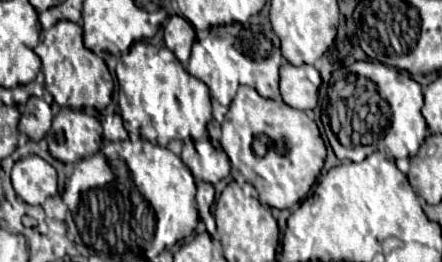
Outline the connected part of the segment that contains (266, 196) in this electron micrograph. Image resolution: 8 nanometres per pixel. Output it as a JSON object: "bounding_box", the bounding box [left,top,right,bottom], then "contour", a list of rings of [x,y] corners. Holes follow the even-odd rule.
{"bounding_box":[220,86,326,210],"contour":[[[250,86],[238,88],[238,94],[234,96],[222,124],[220,144],[232,162],[232,181],[244,184],[252,182],[254,178],[251,185],[256,186],[260,202],[278,210],[292,208],[308,196],[326,158],[326,146],[314,120],[310,120],[302,110],[284,104],[282,100],[278,102],[262,98]],[[233,166],[242,168],[250,182]]]}

